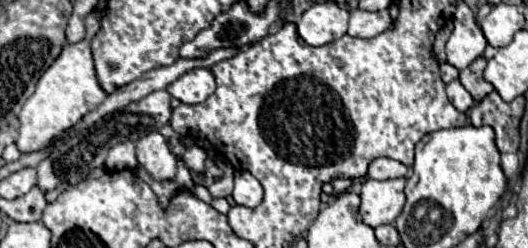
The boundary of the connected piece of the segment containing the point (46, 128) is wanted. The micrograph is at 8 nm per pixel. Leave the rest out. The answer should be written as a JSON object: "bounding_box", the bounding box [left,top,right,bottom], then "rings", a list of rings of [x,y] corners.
{"bounding_box":[16,39,106,153],"rings":[[[84,39],[80,43],[66,45],[66,49],[62,49],[62,53],[56,57],[54,65],[50,65],[50,69],[42,73],[34,95],[24,103],[18,115],[20,137],[16,145],[20,153],[32,153],[48,147],[50,141],[60,139],[68,127],[76,125],[88,111],[96,109],[104,99],[106,99],[106,93],[96,79],[90,41]]]}

